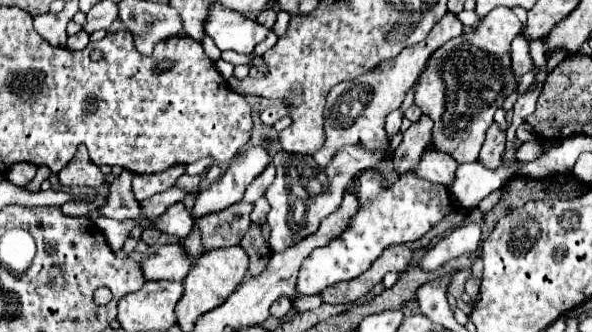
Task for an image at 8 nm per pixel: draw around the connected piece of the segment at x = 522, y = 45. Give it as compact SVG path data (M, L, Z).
M517 37L511 43L511 69L515 77L525 75L533 67L533 61L529 57L529 43L523 37Z

